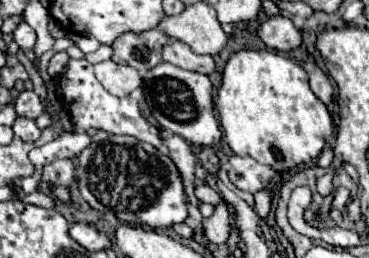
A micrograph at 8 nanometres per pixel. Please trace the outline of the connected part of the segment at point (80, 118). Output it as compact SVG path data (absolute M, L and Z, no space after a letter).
M69 60L67 70L59 76L59 88L61 88L61 102L69 110L71 120L75 122L75 128L77 128L75 132L85 132L87 128L99 128L109 134L129 134L153 146L161 146L159 132L143 118L137 100L131 96L125 96L125 98L111 96L95 78L93 66L89 62Z

